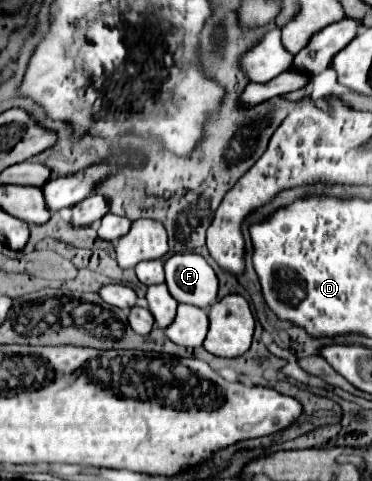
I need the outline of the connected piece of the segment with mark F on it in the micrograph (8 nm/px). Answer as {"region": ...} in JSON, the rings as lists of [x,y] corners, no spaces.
{"region":[[[173,254],[165,262],[165,282],[177,302],[205,308],[217,300],[217,276],[199,254]]]}

